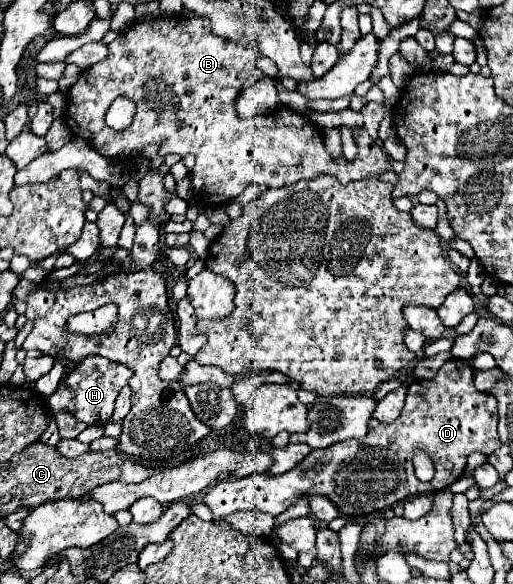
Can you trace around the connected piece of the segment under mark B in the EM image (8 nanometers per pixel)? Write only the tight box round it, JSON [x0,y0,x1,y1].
[65,16,389,206]

